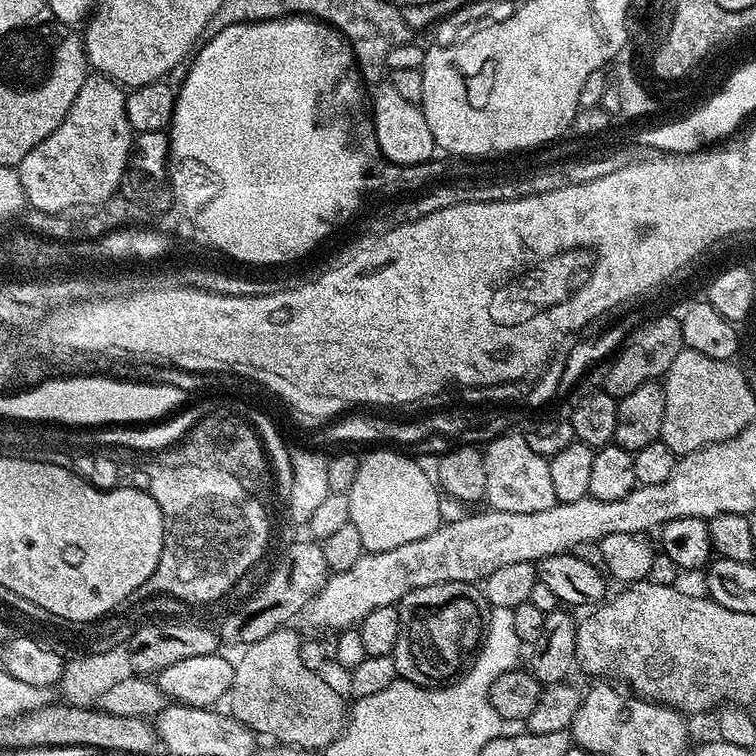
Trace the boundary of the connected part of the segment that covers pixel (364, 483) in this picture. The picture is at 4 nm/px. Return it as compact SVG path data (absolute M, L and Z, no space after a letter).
M372 452L360 460L357 477L347 493L350 498L350 522L358 529L365 552L394 550L394 546L418 542L418 538L426 538L426 534L442 523L441 493L433 477L424 473L420 465L423 463L419 459L411 459L404 460L400 452Z

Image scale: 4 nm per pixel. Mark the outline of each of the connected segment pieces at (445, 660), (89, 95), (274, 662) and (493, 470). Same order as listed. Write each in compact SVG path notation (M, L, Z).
M442 582L434 586L422 586L403 596L398 607L400 629L391 657L396 663L396 675L399 679L417 684L419 688L447 688L468 673L468 669L476 661L476 653L486 635L485 593L475 583Z
M90 74L74 98L62 126L18 166L24 199L35 211L57 212L86 202L111 200L121 191L134 133L128 121L126 92L109 76Z
M292 626L282 627L274 634L243 649L245 652L241 654L240 660L235 661L232 691L226 697L226 705L228 704L229 708L227 711L233 720L246 725L251 732L261 737L273 736L274 739L281 740L279 742L281 745L295 749L327 750L346 727L346 704L344 708L343 698L326 681L320 680L324 678L318 678L317 673L302 666L300 657L302 636L299 636L294 629Z
M503 434L487 442L483 449L486 462L486 500L495 511L509 512L510 514L538 514L538 510L550 510L550 506L558 503L554 490L554 481L550 478L548 460L539 456L532 449L531 443L520 436Z

